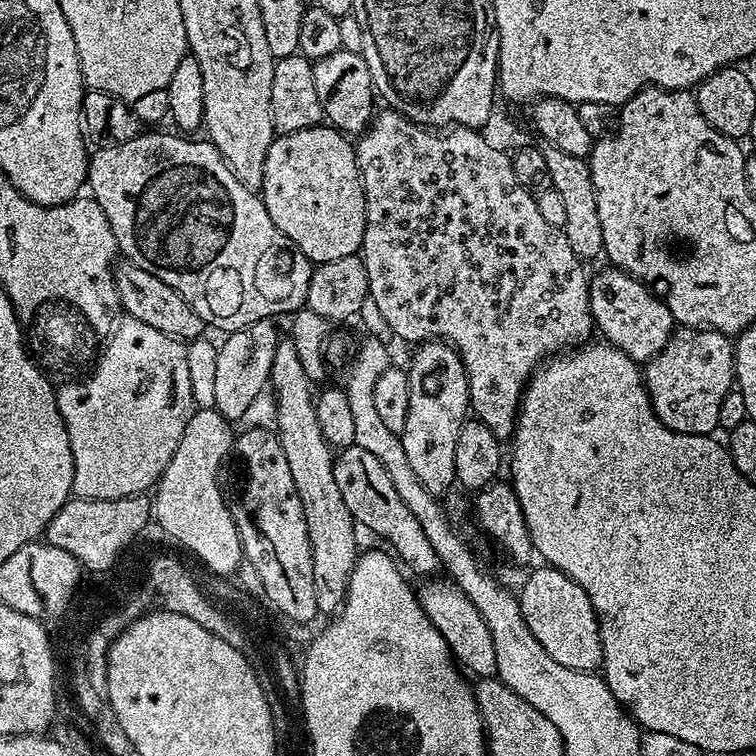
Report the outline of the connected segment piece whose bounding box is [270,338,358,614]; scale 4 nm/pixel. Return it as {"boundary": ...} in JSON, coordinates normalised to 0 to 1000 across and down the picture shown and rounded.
{"boundary":[[[385,448],[369,451],[357,501],[357,513],[365,517],[364,570],[370,579],[378,612],[384,616],[384,632],[389,632],[389,648],[399,659],[399,680],[405,680],[405,706],[410,706],[410,722],[415,738],[415,791],[419,811],[443,812],[455,799],[460,779],[460,765],[471,746],[471,704],[474,694],[458,675],[458,663],[442,638],[440,594],[426,579],[426,566],[418,552],[414,504],[407,501],[399,479],[394,479],[394,463],[389,463]]]}

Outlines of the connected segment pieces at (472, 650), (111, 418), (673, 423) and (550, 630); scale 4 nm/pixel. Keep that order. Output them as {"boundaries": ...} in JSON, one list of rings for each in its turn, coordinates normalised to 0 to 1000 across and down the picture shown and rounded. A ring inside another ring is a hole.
{"boundaries":[[[[569,765],[552,776],[552,788],[560,810],[569,817],[575,831],[585,839],[599,872],[616,886],[618,884],[634,898],[649,898],[656,894],[657,872],[655,869],[653,847],[647,829],[624,796],[607,776],[594,766],[577,767]]],[[[168,415],[160,417],[119,495],[102,503],[106,503],[102,508],[85,508],[74,513],[77,542],[82,548],[82,558],[87,563],[87,574],[93,579],[93,595],[98,606],[95,656],[108,660],[159,660],[194,652],[220,622],[225,606],[230,606],[230,595],[235,595],[235,585],[241,585],[241,569],[246,569],[246,558],[251,558],[257,544],[254,517],[251,516],[251,489],[246,480],[245,451],[231,450],[225,442],[214,442],[214,437],[204,437],[204,431],[193,431],[193,426],[183,426],[183,421]]],[[[901,433],[890,438],[889,444],[881,452],[880,458],[868,471],[851,483],[849,496],[852,499],[852,513],[857,517],[857,526],[862,533],[862,541],[868,552],[877,558],[886,569],[901,571],[902,574],[918,574],[919,577],[934,577],[946,573],[946,566],[952,561],[952,544],[958,540],[958,528],[963,524],[963,517],[971,513],[971,455],[964,446],[955,439],[946,439],[943,434],[913,434]]],[[[729,747],[702,753],[684,794],[692,820],[733,876],[767,888],[787,888],[798,880],[795,836],[779,787],[751,761]]]]}

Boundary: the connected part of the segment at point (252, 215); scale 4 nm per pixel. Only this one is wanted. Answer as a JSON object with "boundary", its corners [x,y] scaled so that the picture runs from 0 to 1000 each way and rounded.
{"boundary":[[[190,172],[184,180],[172,183],[172,188],[161,188],[144,196],[127,196],[116,208],[114,243],[118,250],[122,247],[120,263],[127,265],[130,272],[135,272],[135,283],[140,283],[140,294],[146,294],[146,304],[151,304],[157,337],[168,341],[172,348],[188,357],[198,357],[198,362],[204,362],[204,368],[214,368],[214,373],[220,373],[220,378],[225,378],[231,386],[241,389],[241,394],[254,406],[257,415],[262,415],[262,421],[267,421],[276,435],[292,434],[296,442],[317,438],[344,422],[369,421],[368,418],[374,413],[381,413],[380,415],[396,413],[398,407],[403,406],[407,394],[410,368],[415,353],[413,345],[405,341],[405,336],[399,336],[399,331],[394,331],[381,319],[378,310],[373,310],[373,304],[368,304],[368,299],[362,299],[362,294],[357,294],[357,283],[352,278],[348,263],[335,250],[320,246],[320,241],[315,241],[315,235],[310,235],[304,220],[279,185],[274,183],[251,185],[257,183],[250,183],[243,177],[221,180],[217,175],[206,173],[212,172]]]}

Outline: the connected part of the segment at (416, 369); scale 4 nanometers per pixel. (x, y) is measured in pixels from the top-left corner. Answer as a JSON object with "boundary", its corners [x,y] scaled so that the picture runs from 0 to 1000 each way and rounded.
{"boundary":[[[567,447],[552,454],[549,460],[545,478],[537,481],[541,542],[528,578],[553,638],[558,638],[571,656],[582,659],[593,644],[603,640],[601,590],[606,585],[606,569],[611,569],[611,558],[622,550],[619,501],[611,474],[593,451]]]}

